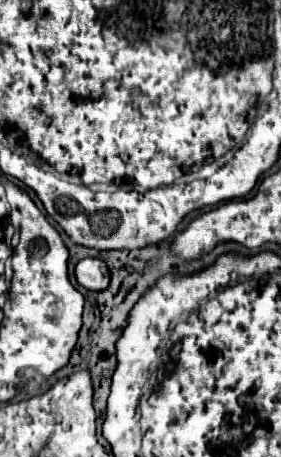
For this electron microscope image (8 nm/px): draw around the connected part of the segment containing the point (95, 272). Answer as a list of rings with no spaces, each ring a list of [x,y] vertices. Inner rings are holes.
[[[82,259],[76,265],[76,279],[86,289],[104,291],[104,287],[110,283],[110,271],[102,259]]]

